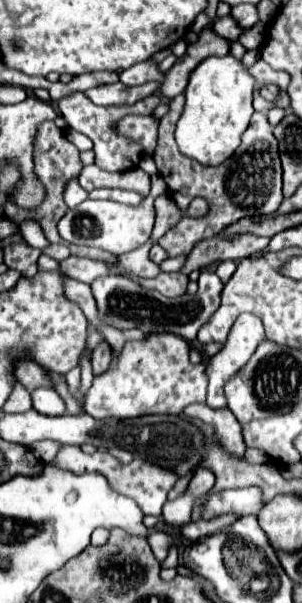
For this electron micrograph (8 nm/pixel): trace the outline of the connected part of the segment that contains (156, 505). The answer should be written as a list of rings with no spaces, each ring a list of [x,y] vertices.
[[[62,448],[54,460],[58,466],[66,468],[66,470],[72,470],[76,474],[82,474],[82,472],[100,472],[108,478],[108,482],[112,484],[114,490],[134,498],[138,502],[138,506],[142,508],[144,514],[154,514],[154,516],[160,516],[162,514],[162,506],[168,498],[168,492],[174,488],[176,480],[180,478],[174,470],[168,470],[168,468],[162,468],[162,466],[156,466],[156,464],[150,464],[150,462],[144,462],[142,458],[134,458],[130,464],[120,464],[120,460],[116,460],[114,456],[110,456],[106,450],[98,450],[94,454],[84,454],[80,448]]]

